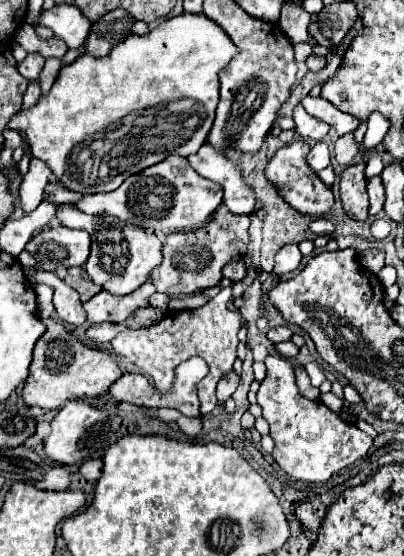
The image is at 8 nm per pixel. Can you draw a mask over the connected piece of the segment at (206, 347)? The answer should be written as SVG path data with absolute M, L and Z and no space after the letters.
M224 287L214 299L206 305L192 311L168 311L158 323L142 329L124 329L118 337L112 339L112 347L118 355L126 357L138 365L154 383L158 393L168 393L174 381L174 369L188 357L202 357L208 363L208 375L198 383L198 399L202 415L208 415L216 407L216 385L218 381L232 371L238 345L240 315L226 307L232 295L232 287Z

